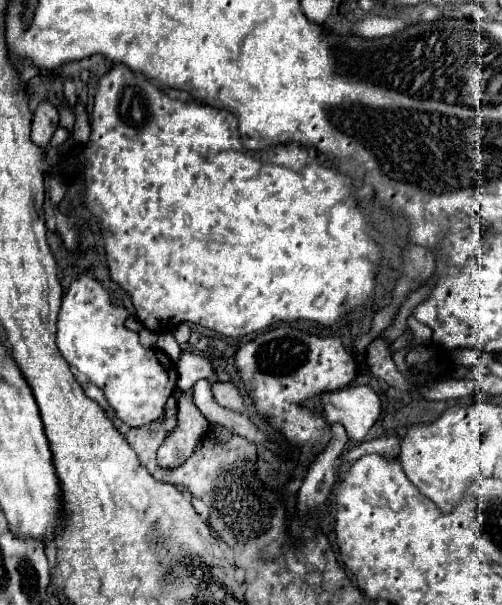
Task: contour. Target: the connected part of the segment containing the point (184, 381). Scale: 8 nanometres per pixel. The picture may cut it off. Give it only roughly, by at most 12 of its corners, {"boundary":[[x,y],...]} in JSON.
{"boundary":[[182,352],[176,362],[178,388],[190,390],[206,378],[216,382],[212,364],[194,352]]}

